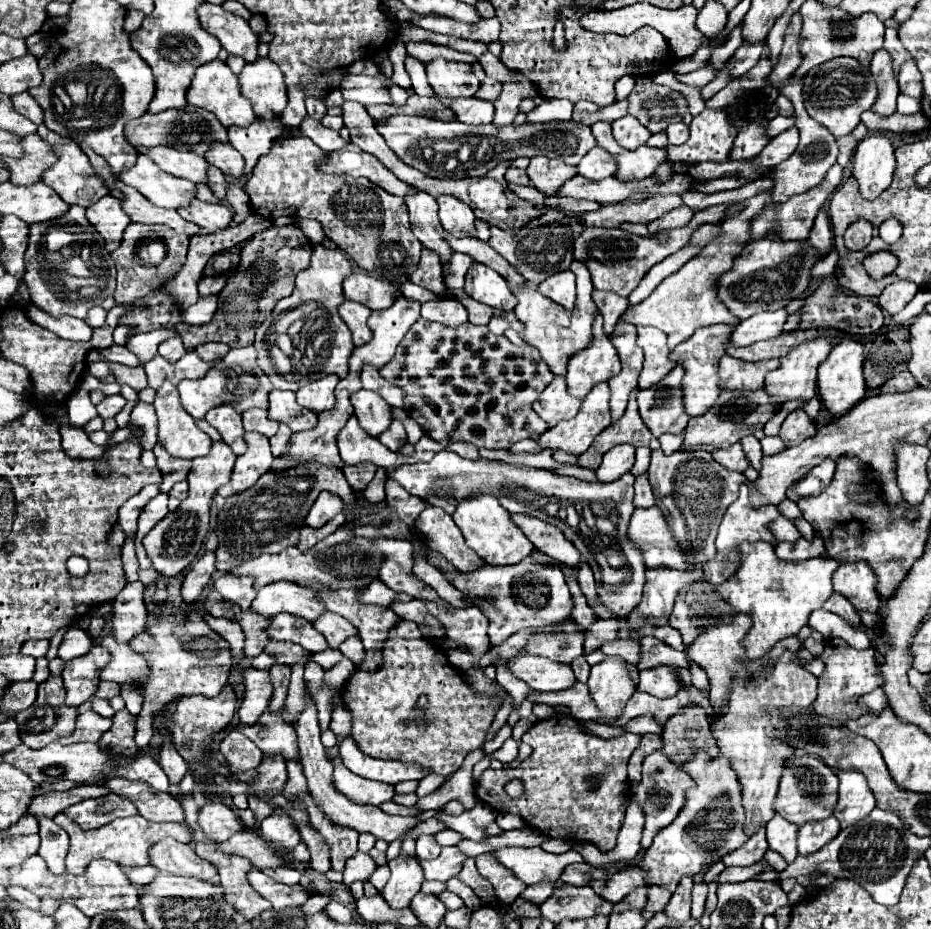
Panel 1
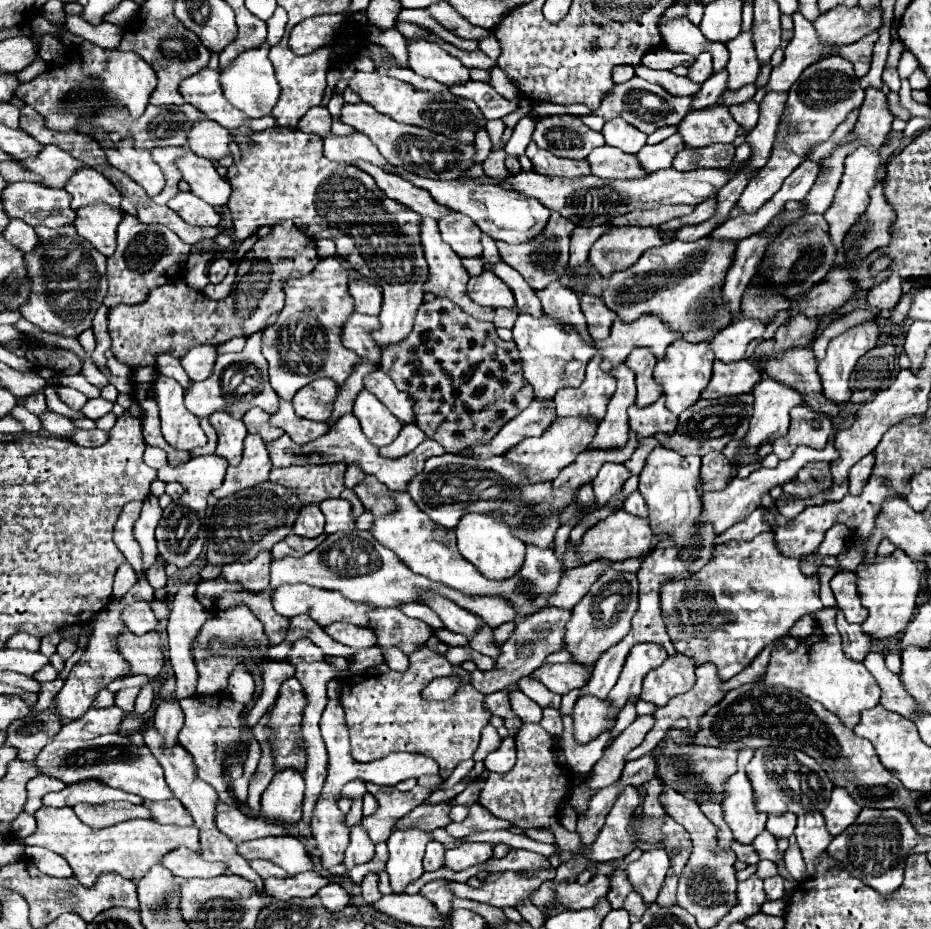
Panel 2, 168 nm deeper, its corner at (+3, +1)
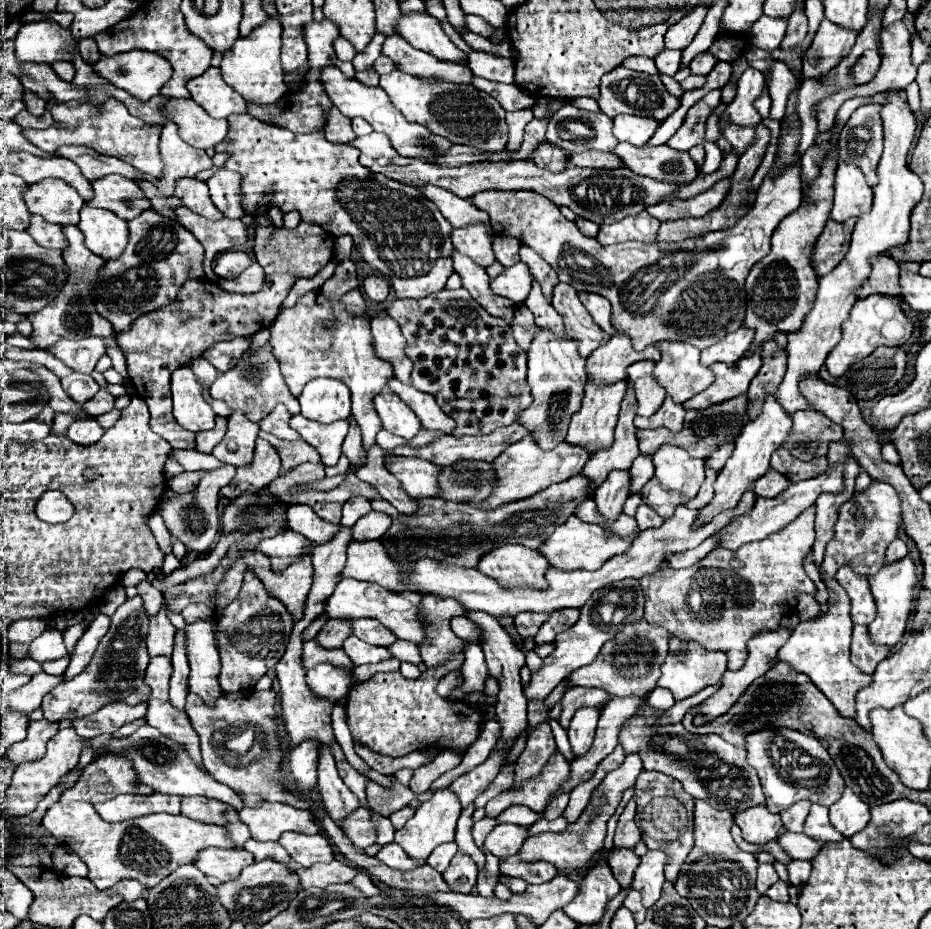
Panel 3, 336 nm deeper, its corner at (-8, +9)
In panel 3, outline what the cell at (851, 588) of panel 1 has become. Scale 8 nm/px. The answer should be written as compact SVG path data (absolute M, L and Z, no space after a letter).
M843 566L839 568L835 580L843 586L851 600L851 620L853 624L863 624L869 626L875 618L875 602L871 596L871 590L867 588L867 578L855 576L851 568Z

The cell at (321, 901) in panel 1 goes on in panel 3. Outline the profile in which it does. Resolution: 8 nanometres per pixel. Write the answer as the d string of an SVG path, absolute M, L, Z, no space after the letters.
M359 872L353 880L353 884L365 894L365 896L373 896L373 894L379 894L379 888L371 882L371 878L365 874L365 872Z

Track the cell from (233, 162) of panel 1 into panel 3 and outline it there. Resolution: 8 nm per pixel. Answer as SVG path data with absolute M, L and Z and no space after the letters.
M167 100L161 114L177 124L179 136L195 148L213 148L227 136L227 120L211 118L195 100Z

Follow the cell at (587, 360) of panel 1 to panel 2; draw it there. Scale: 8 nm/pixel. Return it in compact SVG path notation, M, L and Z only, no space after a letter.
M596 354L586 368L586 378L578 388L562 388L556 392L556 414L564 416L594 416L596 420L604 418L606 404L616 388L616 378L600 368L602 356Z

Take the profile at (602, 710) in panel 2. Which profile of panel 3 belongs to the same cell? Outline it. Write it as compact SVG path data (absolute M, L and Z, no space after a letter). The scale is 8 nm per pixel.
M581 708L581 710L575 712L575 716L571 720L571 726L567 730L571 752L573 752L575 758L589 752L589 748L593 744L597 720L599 720L599 710L597 708Z

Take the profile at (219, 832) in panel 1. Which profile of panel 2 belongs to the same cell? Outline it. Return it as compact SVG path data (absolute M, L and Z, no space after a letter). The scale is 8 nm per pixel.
M234 808L230 812L216 814L216 828L222 834L226 834L234 844L240 844L246 840L256 840L262 836L288 834L288 830L280 828L280 824L268 824L268 820L264 820L264 816L258 816L258 818L246 816L238 808Z

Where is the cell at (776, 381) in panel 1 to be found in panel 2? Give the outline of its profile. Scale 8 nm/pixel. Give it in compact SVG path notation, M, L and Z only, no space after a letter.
M764 378L752 390L754 414L750 418L750 430L744 438L750 450L756 450L762 442L774 442L788 432L790 410L804 404L804 396L772 378Z

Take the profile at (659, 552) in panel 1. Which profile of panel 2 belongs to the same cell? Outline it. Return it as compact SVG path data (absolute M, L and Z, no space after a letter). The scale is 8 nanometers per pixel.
M618 510L614 514L610 514L606 520L598 522L596 526L592 526L580 542L580 554L574 552L574 548L568 544L568 552L564 556L564 564L566 568L574 568L578 566L578 562L582 560L592 562L596 558L608 558L608 560L628 560L628 558L642 558L648 556L652 552L652 530L650 530L650 520L648 518L640 518L634 514L628 514L626 510Z

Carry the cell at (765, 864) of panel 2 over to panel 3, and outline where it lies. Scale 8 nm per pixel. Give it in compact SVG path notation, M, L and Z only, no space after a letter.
M793 860L787 864L789 870L789 880L793 886L803 886L811 874L811 862L801 862L801 860Z

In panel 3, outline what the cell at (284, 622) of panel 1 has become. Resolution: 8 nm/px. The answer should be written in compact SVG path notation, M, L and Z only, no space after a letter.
M349 636L343 642L343 650L349 654L349 658L351 658L351 662L355 666L359 666L359 664L373 664L373 662L381 662L381 660L391 658L391 652L387 648L371 646L371 644L359 640L357 636Z

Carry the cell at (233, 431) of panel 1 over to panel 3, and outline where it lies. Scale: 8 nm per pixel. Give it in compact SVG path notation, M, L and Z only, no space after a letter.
M233 412L229 416L229 430L225 438L213 448L213 456L223 464L231 464L235 468L247 466L253 460L257 434L259 424L247 420L241 412Z

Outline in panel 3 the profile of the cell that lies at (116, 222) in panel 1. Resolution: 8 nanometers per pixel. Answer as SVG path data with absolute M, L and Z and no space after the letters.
M83 206L77 228L83 232L83 244L103 260L113 260L127 246L127 222L113 212Z

